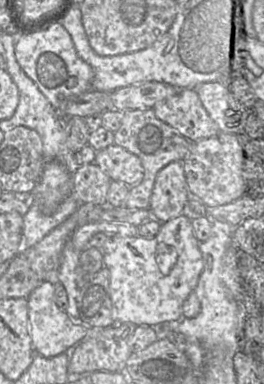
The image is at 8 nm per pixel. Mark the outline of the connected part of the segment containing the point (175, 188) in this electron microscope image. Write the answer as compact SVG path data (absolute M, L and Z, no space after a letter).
M183 160L174 161L157 173L148 209L155 220L165 222L180 216L188 201Z

